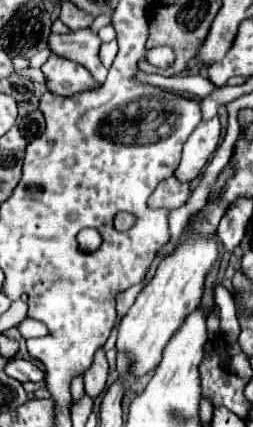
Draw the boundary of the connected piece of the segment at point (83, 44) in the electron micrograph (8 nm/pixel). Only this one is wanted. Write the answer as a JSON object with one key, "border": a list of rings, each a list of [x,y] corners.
{"border":[[[80,29],[80,31],[66,33],[66,35],[52,33],[50,49],[54,55],[62,55],[66,59],[72,59],[72,61],[84,65],[98,81],[104,81],[108,75],[108,69],[102,67],[102,61],[98,59],[100,39],[90,29]]]}

